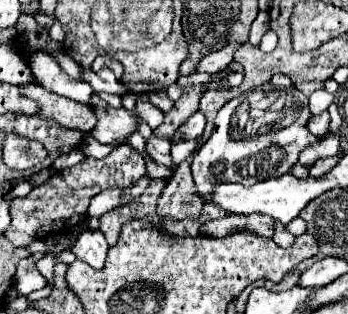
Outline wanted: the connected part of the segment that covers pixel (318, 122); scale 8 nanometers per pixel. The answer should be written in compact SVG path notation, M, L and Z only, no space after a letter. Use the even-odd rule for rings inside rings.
M324 111L324 113L320 113L320 115L310 117L308 129L310 129L312 133L316 133L318 137L324 137L324 135L328 133L328 123L330 123L330 117L328 117L328 111Z

